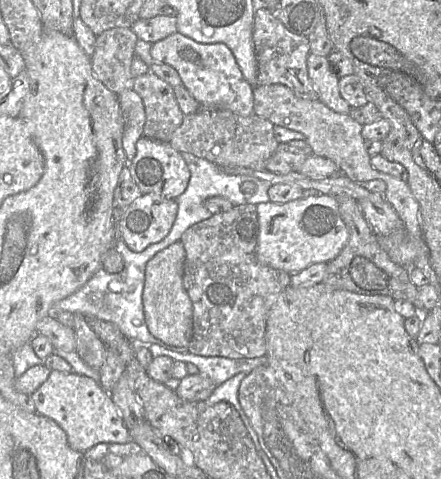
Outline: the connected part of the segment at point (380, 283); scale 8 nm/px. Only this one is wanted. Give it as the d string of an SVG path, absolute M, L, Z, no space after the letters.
M339 196L336 199L340 216L349 232L349 239L338 256L327 263L322 283L363 295L387 295L394 300L408 300L416 306L418 287L410 279L411 267L401 266L390 259L355 199L349 196Z

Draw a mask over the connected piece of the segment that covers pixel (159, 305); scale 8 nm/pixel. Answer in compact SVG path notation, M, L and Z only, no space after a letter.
M178 241L159 251L145 268L143 309L150 333L166 344L187 348L193 334L193 305L183 285L185 248Z

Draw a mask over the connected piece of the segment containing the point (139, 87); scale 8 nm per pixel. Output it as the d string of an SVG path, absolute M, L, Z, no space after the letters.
M148 71L134 79L132 90L140 96L144 105L143 136L169 143L184 118L173 87Z

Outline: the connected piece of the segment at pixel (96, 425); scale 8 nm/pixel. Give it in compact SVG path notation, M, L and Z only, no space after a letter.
M52 370L47 380L31 394L31 399L36 413L55 421L65 431L69 446L77 452L85 453L101 443L132 441L110 394L89 377Z

